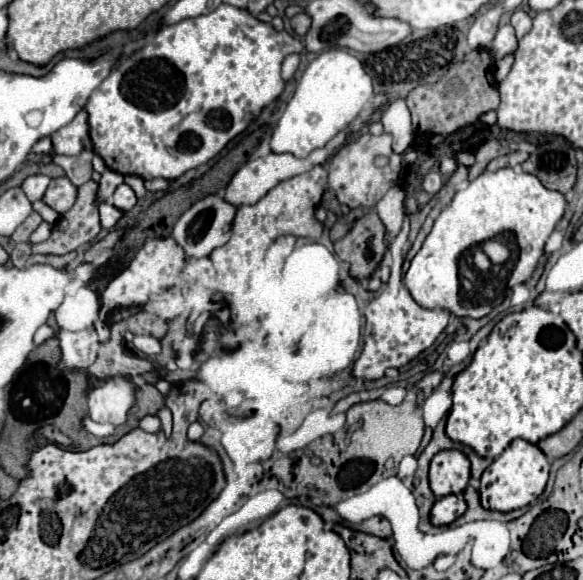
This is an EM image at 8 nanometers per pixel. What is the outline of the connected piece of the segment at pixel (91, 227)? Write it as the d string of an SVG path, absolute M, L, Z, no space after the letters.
M84 185L78 187L76 203L56 221L52 237L42 245L32 245L32 253L66 255L80 249L100 233L98 205L84 201Z

